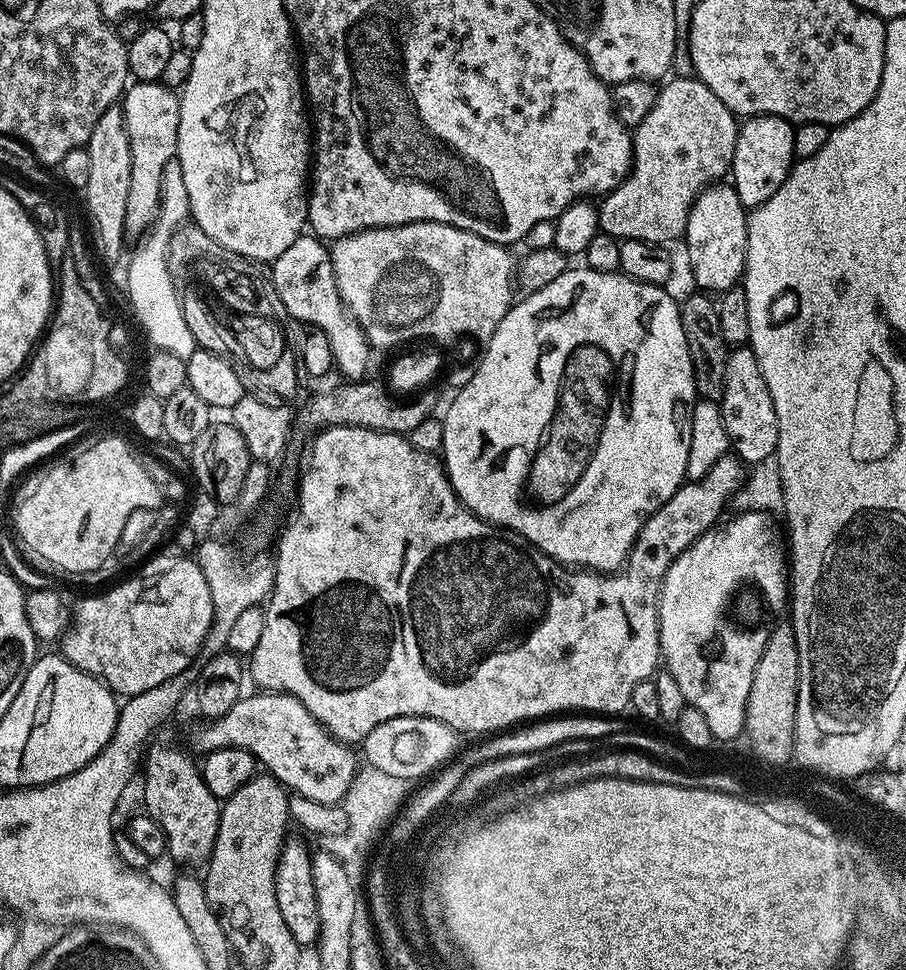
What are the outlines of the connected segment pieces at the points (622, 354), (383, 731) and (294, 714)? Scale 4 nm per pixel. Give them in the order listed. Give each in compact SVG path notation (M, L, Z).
M587 266L569 267L568 271L558 274L550 286L542 286L542 290L527 293L523 298L517 299L509 308L507 314L498 322L494 334L483 345L484 353L480 356L480 361L474 364L472 368L472 377L466 386L462 386L455 393L452 405L448 408L448 413L442 416L444 421L444 437L442 438L442 463L444 471L448 474L448 480L452 483L452 488L456 492L459 500L468 507L478 518L482 518L488 524L497 524L499 528L509 528L510 531L516 532L522 538L526 538L538 550L545 552L552 560L557 560L559 564L571 566L576 570L591 570L601 574L612 574L617 570L623 569L628 554L632 550L633 544L636 543L638 534L642 526L658 511L665 502L668 501L681 484L685 483L685 453L690 450L691 428L692 428L692 407L697 402L696 387L694 386L694 366L690 362L690 350L686 350L686 334L682 334L682 318L680 317L680 304L667 291L667 287L658 284L647 284L631 280L623 272L599 272Z
M399 716L374 726L374 730L370 730L370 734L364 737L362 749L368 766L377 767L392 777L420 782L443 768L461 751L460 740L461 733L446 726L446 722L425 716Z
M261 691L260 696L241 695L237 704L217 720L200 722L192 732L195 751L207 754L215 748L244 748L256 757L261 765L289 793L310 799L312 802L339 805L350 790L358 769L358 762L351 747L341 744L321 726L298 702L298 698L285 692Z

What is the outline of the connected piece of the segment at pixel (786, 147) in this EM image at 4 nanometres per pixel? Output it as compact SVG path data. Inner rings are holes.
M750 116L737 127L730 183L745 209L751 210L765 204L770 194L786 182L793 163L794 127L781 116Z

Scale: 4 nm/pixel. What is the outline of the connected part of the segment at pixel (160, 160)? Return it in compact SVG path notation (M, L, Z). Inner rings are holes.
M157 81L133 83L122 97L124 121L130 134L130 199L126 201L125 237L139 241L160 219L162 178L166 166L176 158L180 98L167 84Z

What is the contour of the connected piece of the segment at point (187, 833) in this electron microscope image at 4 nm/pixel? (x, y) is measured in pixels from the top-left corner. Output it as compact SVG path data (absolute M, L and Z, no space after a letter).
M164 740L161 744L152 742L147 745L146 755L142 760L142 776L144 772L144 808L143 811L158 826L162 826L162 834L166 834L168 846L167 855L173 856L180 864L207 865L208 859L212 857L214 842L218 838L218 826L220 825L221 801L216 799L204 781L204 774L199 763L192 761L193 753L179 748L176 744Z

